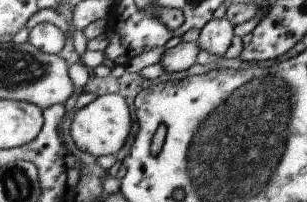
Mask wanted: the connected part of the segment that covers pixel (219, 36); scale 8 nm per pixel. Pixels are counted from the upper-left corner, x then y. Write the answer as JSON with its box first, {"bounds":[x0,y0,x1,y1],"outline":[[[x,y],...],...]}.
{"bounds":[196,16,234,58],"outline":[[[223,16],[220,19],[208,20],[200,29],[196,45],[217,58],[224,57],[234,33],[232,25]]]}

